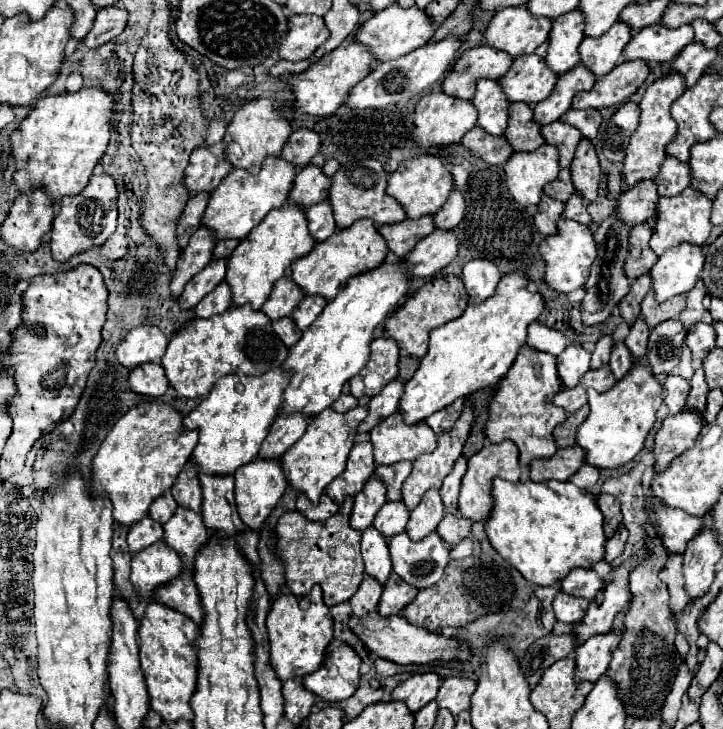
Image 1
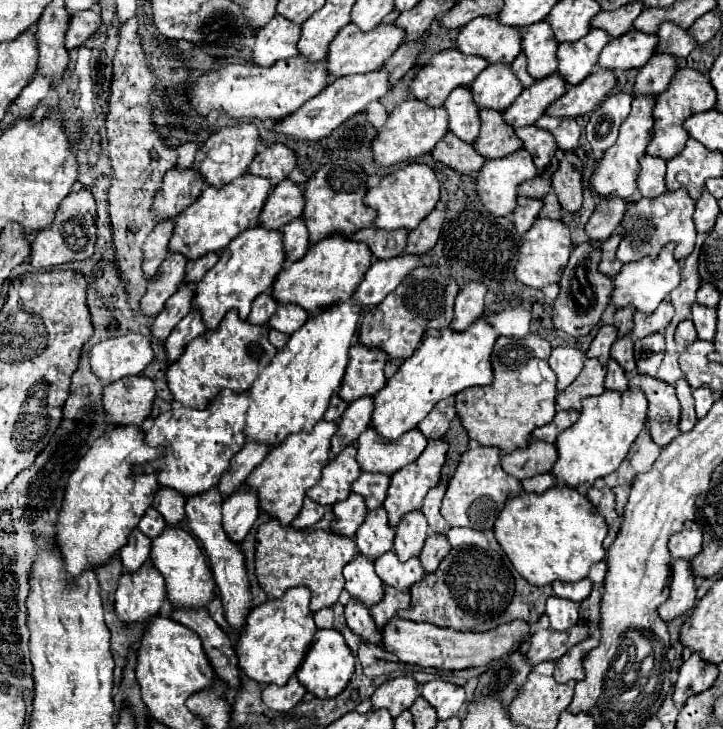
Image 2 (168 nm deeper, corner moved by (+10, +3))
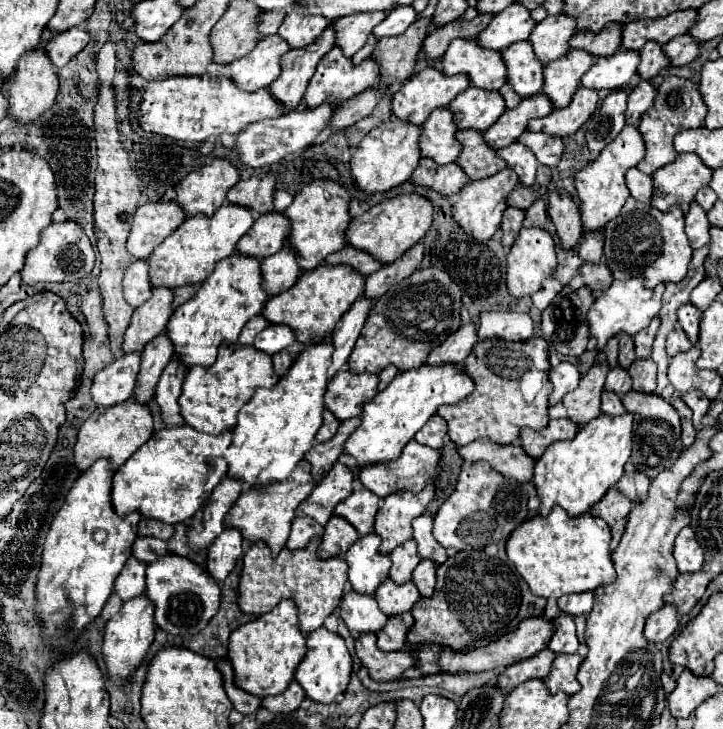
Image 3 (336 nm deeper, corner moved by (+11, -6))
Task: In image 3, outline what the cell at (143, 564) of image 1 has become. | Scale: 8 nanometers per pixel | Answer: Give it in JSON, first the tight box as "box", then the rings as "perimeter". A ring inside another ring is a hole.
{"box":[103,593,155,683],"perimeter":[[[143,593],[143,597],[133,597],[133,601],[125,601],[119,613],[115,613],[105,625],[105,641],[103,641],[103,657],[109,669],[109,675],[115,683],[123,683],[133,675],[139,663],[145,659],[147,649],[155,635],[155,621],[153,621],[155,605]]]}

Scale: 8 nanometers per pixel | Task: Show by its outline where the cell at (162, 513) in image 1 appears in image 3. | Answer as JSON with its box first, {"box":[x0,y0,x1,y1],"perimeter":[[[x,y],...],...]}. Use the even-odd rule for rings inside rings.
{"box":[133,537,167,563],"perimeter":[[[137,537],[133,543],[133,555],[145,563],[151,563],[165,553],[167,553],[167,543],[155,537]]]}

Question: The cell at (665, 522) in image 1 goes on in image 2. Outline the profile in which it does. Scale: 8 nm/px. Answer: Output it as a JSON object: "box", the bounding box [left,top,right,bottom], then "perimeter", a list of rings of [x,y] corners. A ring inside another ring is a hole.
{"box":[668,520,702,560],"perimeter":[[[688,520],[684,524],[684,530],[670,538],[668,546],[670,546],[670,554],[672,554],[674,560],[676,558],[692,560],[702,550],[702,532],[700,532],[698,524]]]}

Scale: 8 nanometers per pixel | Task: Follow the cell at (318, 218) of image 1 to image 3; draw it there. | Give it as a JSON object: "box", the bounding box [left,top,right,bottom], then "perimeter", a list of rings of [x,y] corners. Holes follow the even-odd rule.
{"box":[261,245,301,295],"perimeter":[[[287,245],[285,249],[281,249],[281,253],[265,257],[265,261],[261,261],[261,271],[263,271],[263,285],[269,295],[287,291],[301,273],[297,265],[297,253]]]}

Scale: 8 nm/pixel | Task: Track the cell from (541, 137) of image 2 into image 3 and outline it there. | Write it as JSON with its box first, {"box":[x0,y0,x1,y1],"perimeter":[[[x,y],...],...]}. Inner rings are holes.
{"box":[497,143,539,185],"perimeter":[[[513,143],[503,149],[497,149],[497,155],[507,161],[507,165],[519,175],[519,181],[523,185],[535,183],[539,161],[537,161],[537,157],[533,157],[531,149],[525,149],[525,145],[521,145],[521,143]]]}

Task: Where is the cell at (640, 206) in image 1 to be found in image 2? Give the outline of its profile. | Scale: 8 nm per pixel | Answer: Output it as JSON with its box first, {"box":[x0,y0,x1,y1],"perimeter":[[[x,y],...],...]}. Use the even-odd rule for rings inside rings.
{"box":[586,198,626,242],"perimeter":[[[610,198],[600,200],[586,224],[588,238],[594,242],[608,240],[616,230],[616,226],[620,224],[624,210],[626,210],[626,202],[622,200],[610,200]]]}

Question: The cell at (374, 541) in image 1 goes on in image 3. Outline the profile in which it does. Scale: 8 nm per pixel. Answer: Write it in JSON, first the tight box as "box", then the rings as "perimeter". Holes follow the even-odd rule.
{"box":[341,589,387,635],"perimeter":[[[353,589],[341,599],[341,617],[353,635],[367,631],[375,633],[387,621],[375,597],[365,597],[365,593],[353,593]]]}

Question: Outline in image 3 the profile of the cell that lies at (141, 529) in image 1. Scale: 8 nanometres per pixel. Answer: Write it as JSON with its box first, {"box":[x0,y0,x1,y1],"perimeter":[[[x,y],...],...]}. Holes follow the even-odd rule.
{"box":[115,555,147,601],"perimeter":[[[133,555],[129,557],[123,571],[115,579],[115,591],[123,601],[133,599],[145,591],[145,569],[147,565],[143,561],[137,561]]]}

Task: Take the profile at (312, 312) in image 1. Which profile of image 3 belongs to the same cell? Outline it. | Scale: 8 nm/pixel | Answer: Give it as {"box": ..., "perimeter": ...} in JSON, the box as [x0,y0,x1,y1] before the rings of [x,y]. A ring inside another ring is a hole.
{"box":[255,325,297,355],"perimeter":[[[269,325],[255,337],[255,347],[259,351],[265,351],[267,355],[273,355],[281,349],[287,349],[289,345],[295,345],[297,337],[293,337],[293,329],[289,325]]]}

